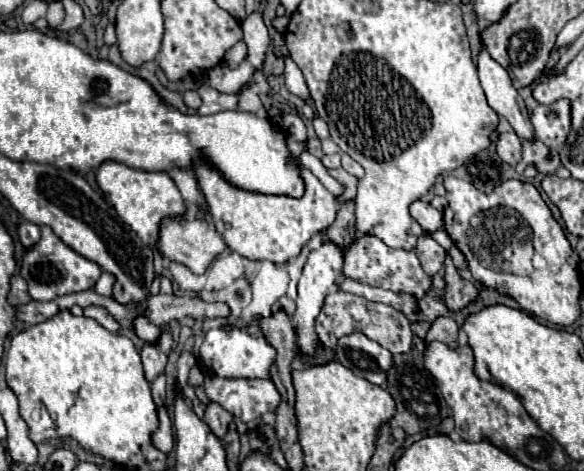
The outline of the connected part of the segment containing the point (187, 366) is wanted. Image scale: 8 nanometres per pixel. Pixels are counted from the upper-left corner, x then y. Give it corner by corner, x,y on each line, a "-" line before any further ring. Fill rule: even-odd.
182,351
180,359
178,359
178,385
180,389
186,387
186,379
188,379
188,371
192,369
192,365
196,363
196,357
188,351

